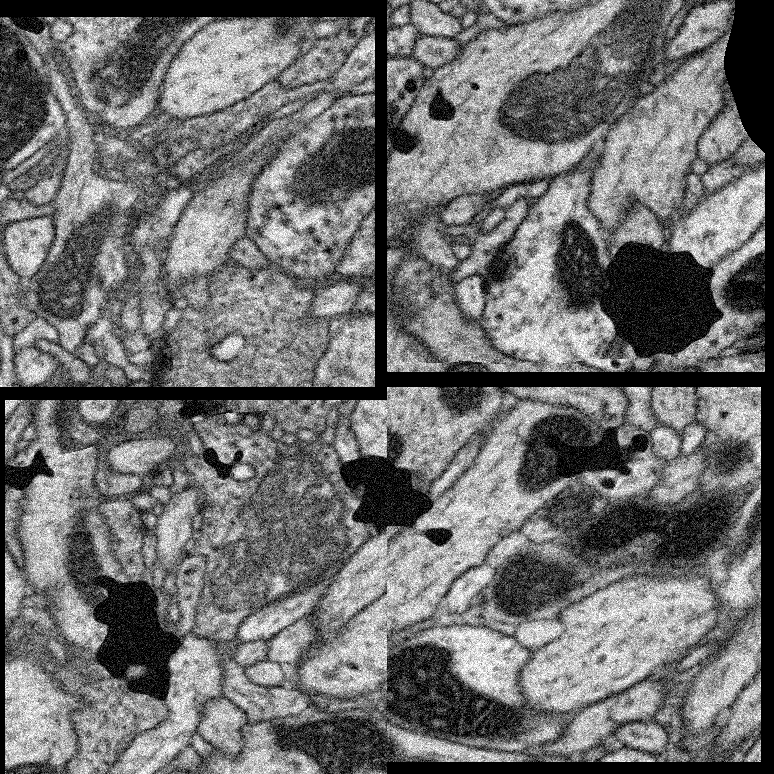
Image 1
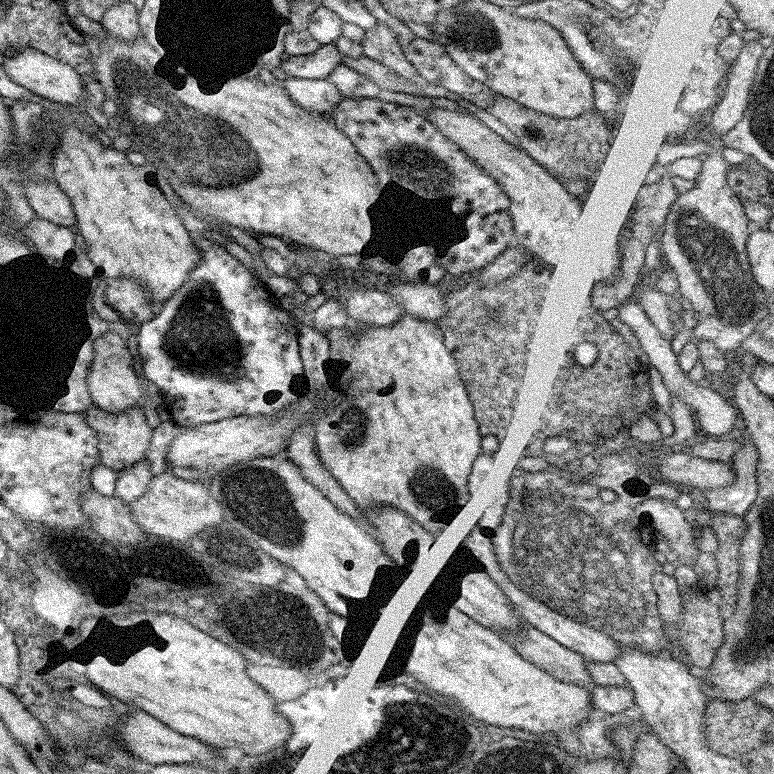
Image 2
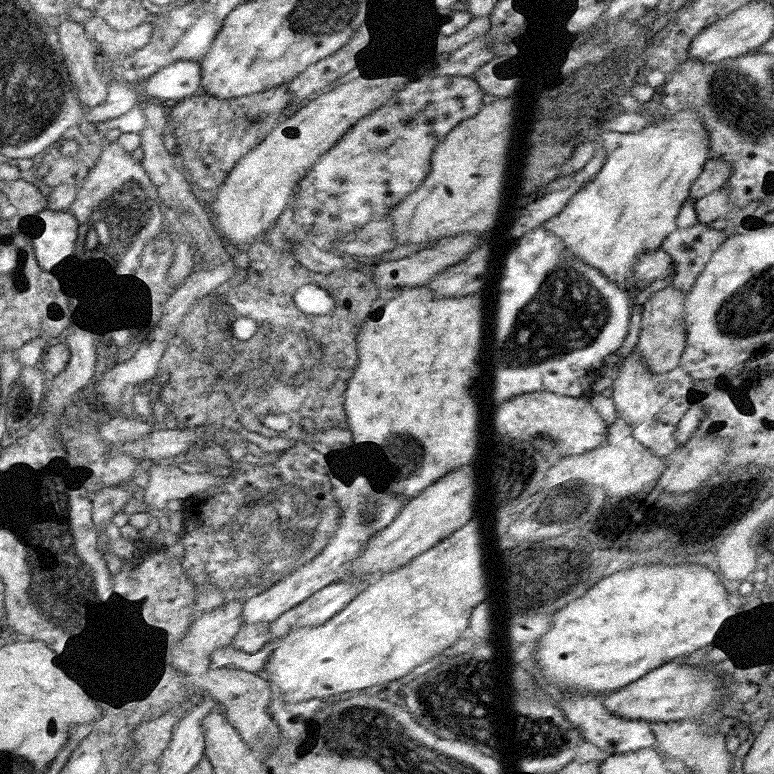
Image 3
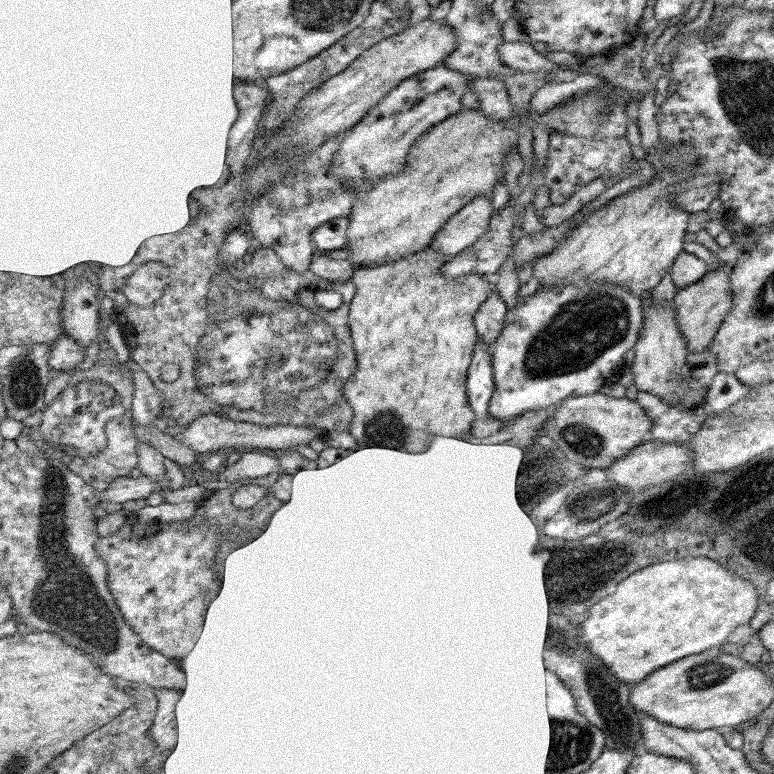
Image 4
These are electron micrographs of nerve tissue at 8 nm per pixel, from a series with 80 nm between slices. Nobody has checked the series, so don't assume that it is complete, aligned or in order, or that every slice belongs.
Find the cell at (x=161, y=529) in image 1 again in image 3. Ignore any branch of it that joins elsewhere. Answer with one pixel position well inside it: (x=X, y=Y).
(x=167, y=482)

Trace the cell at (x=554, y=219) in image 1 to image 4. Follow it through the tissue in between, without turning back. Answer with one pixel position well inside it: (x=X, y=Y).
(x=564, y=341)

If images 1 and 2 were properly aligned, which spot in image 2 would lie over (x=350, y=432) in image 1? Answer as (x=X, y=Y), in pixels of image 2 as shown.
(x=480, y=449)

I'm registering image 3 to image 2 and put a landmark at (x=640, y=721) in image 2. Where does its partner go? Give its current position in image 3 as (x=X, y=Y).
(x=232, y=679)

